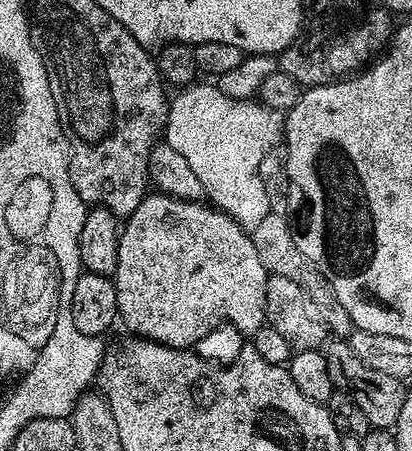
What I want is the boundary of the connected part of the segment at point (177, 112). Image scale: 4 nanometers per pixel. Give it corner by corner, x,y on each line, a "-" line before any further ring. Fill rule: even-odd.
197,82
178,92
180,93
170,101
165,142
190,163
191,170
195,171
203,183
206,199
239,222
242,229
251,232
271,212
267,193
264,192
263,182
260,181
259,163
263,160
266,150
282,143
285,129
284,113
273,111
253,100
228,98
215,84
209,82

